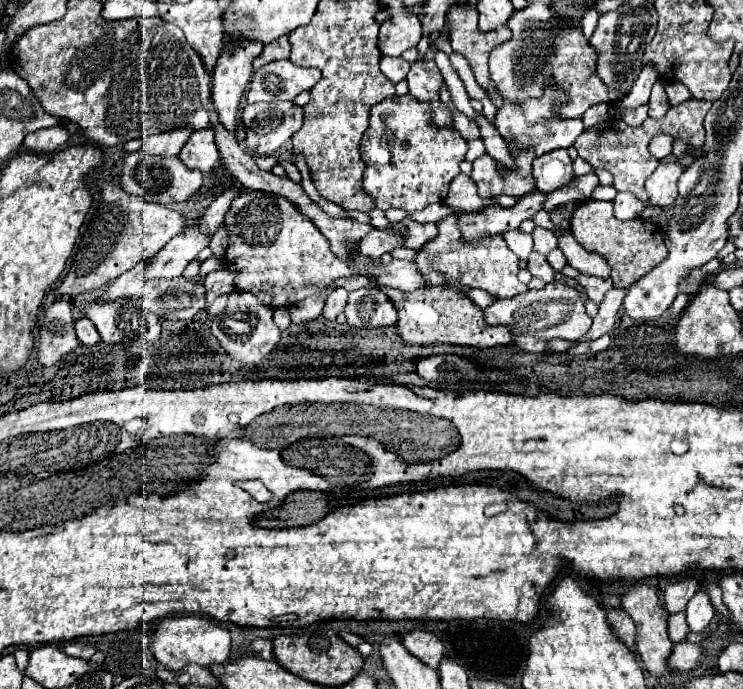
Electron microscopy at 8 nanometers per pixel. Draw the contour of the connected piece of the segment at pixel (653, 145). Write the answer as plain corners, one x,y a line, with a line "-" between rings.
658,134
658,136
654,136
652,142
650,142
650,152
652,152
652,156
656,156
658,160
662,160
662,158
666,158
666,156
672,154
672,146
674,146
674,138
672,138
672,136
668,136
668,134

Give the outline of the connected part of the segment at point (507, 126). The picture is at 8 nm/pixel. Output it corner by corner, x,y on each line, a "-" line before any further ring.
544,88
540,98
526,100
526,104
504,102
504,106
498,108
494,126
502,134
506,144
524,144
524,148
532,148
536,152
536,158
556,148
570,148
576,136
584,132
584,122
576,118
560,120
560,116
552,116
552,104
556,104
556,100
560,100
560,92
556,92
556,88

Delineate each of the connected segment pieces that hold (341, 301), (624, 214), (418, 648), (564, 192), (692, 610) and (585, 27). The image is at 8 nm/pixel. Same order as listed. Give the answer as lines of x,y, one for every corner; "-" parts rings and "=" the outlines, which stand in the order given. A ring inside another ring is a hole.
332,292
324,304
324,310
322,310
322,316
326,320
336,320
336,316
344,310
344,304
346,304
346,298
348,298
348,292
=
618,192
614,198
614,216
618,220
632,220
632,218
642,218
644,202
630,192
=
412,630
402,642
410,654
420,658
430,668
438,670
440,660
444,658
444,644
434,634
424,630
=
595,172
584,176
575,176
566,186
547,194
542,209
549,212
552,208
569,201
585,201
590,199
594,188
599,184
=
702,590
696,592
692,600
688,602
686,616
688,616
688,626
692,632
704,632
714,618
714,606
710,602
710,596
=
590,8
590,10
584,12
584,16
582,16
582,32
584,32
586,40
590,40
594,28
596,28
596,24
598,24
598,18
600,18
600,16
598,16
598,12
596,12
594,8

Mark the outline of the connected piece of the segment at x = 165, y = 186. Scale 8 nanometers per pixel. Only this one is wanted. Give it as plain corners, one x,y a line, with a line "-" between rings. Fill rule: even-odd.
132,152
124,158
122,170
120,170
120,186
126,192
138,194
146,202
154,202
154,204
162,204
162,206
186,202
190,196
194,196
202,188
202,184
204,184
202,172
188,170
178,158
160,158
160,156

